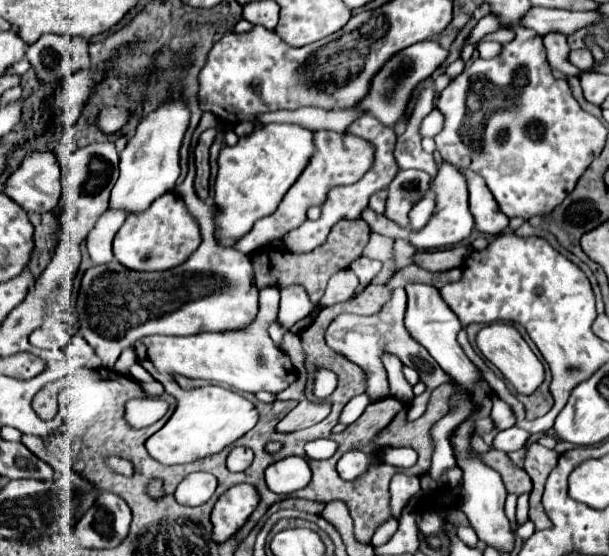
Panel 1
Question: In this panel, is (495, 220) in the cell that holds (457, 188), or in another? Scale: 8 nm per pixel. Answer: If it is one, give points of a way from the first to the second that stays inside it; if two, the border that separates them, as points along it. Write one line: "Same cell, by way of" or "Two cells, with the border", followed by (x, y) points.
Two cells, with the border (460, 168), (460, 170), (463, 172), (463, 175), (465, 175), (466, 177), (468, 189), (468, 204), (471, 215), (473, 215), (474, 217), (474, 231)

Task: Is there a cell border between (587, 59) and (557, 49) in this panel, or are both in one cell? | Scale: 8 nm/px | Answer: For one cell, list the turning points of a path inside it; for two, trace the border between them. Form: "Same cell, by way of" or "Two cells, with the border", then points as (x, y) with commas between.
Two cells, with the border (572, 50), (569, 53), (569, 61), (573, 63), (575, 67), (578, 67), (582, 72)

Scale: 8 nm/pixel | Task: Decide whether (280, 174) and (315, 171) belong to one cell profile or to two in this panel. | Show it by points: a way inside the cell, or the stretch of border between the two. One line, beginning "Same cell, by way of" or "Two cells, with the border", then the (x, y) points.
Two cells, with the border (285, 194), (289, 191), (291, 185), (297, 181), (299, 175), (305, 171), (305, 167), (309, 165), (309, 161), (315, 152)

